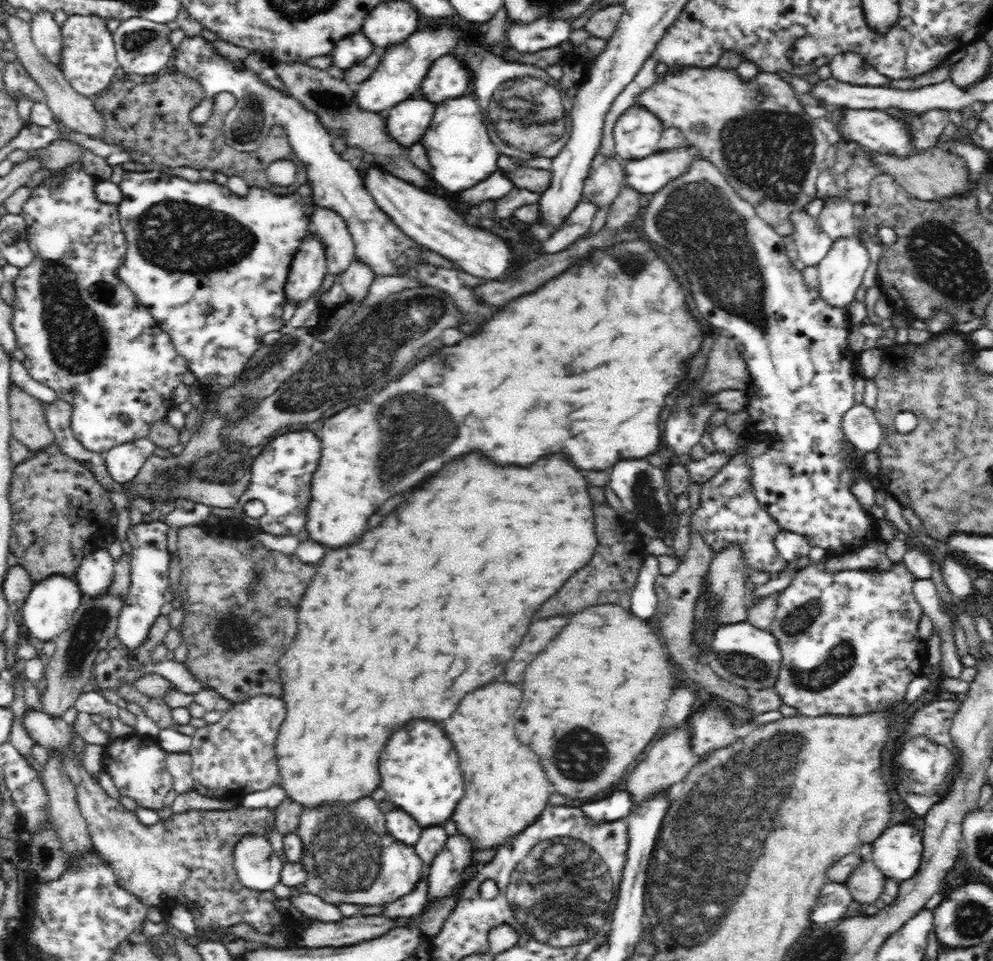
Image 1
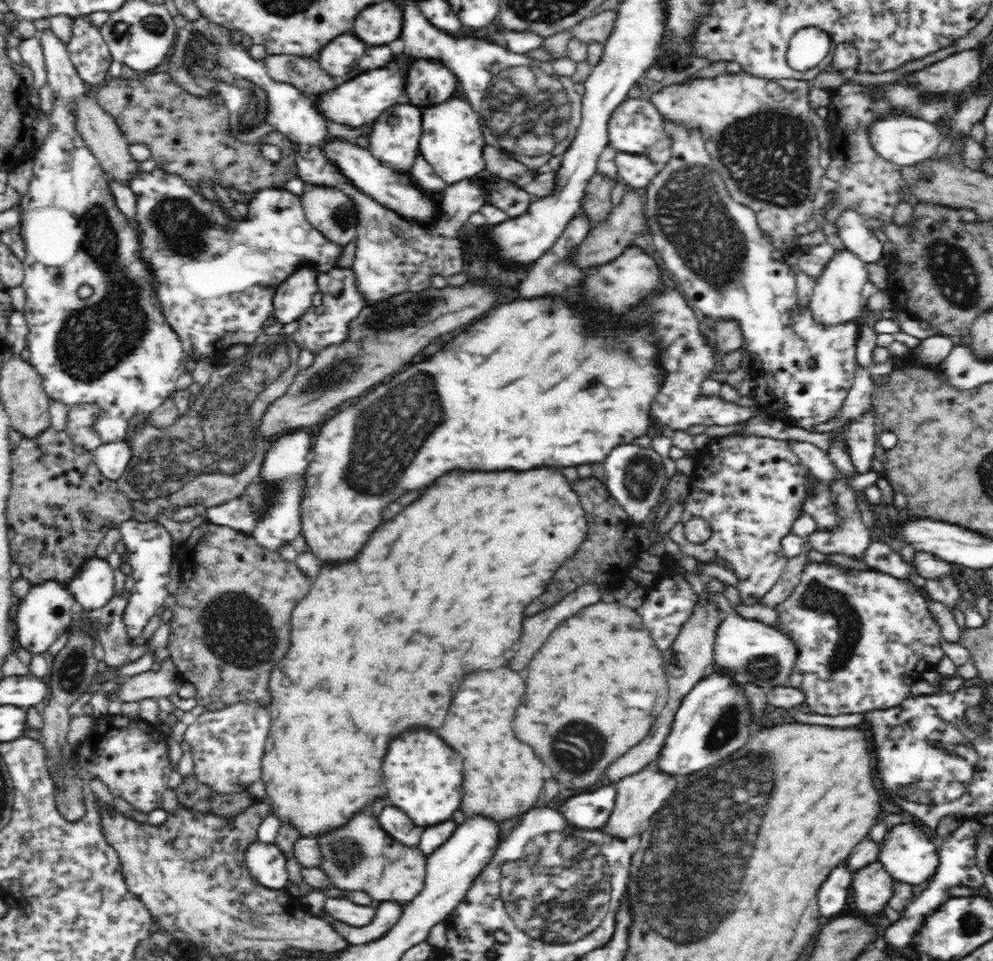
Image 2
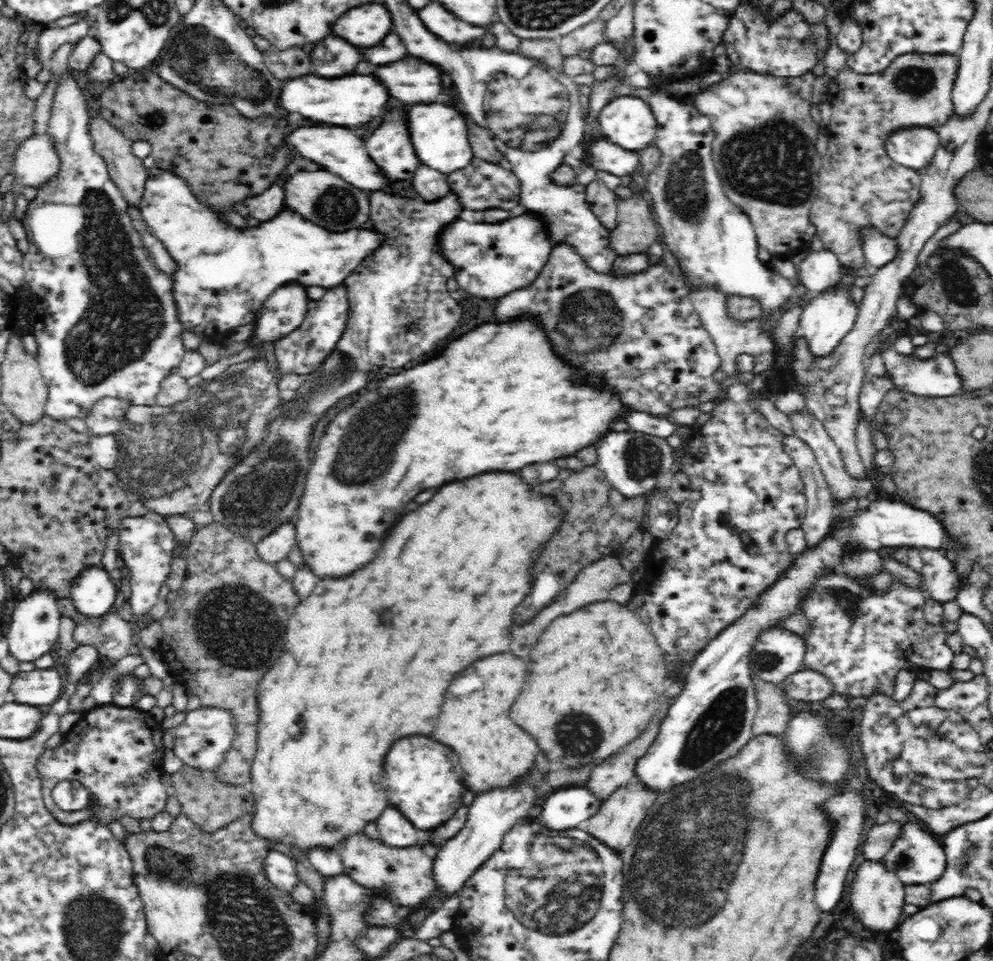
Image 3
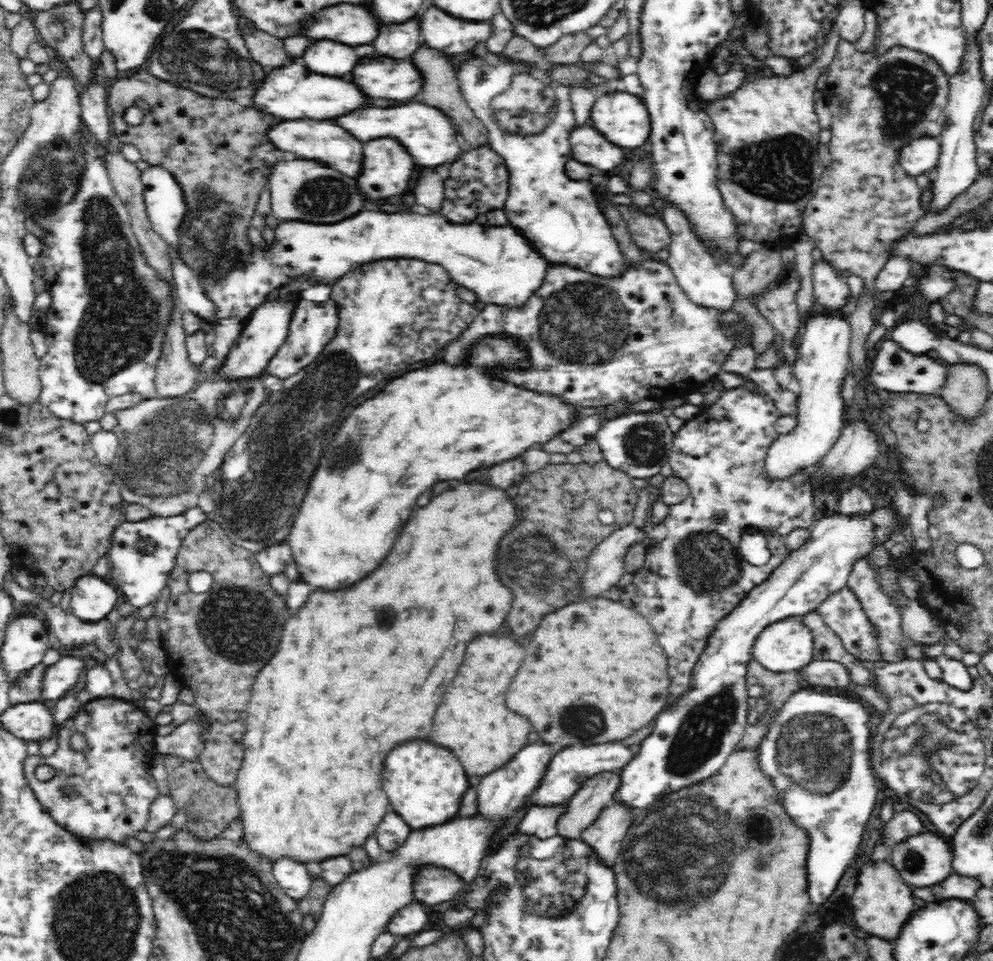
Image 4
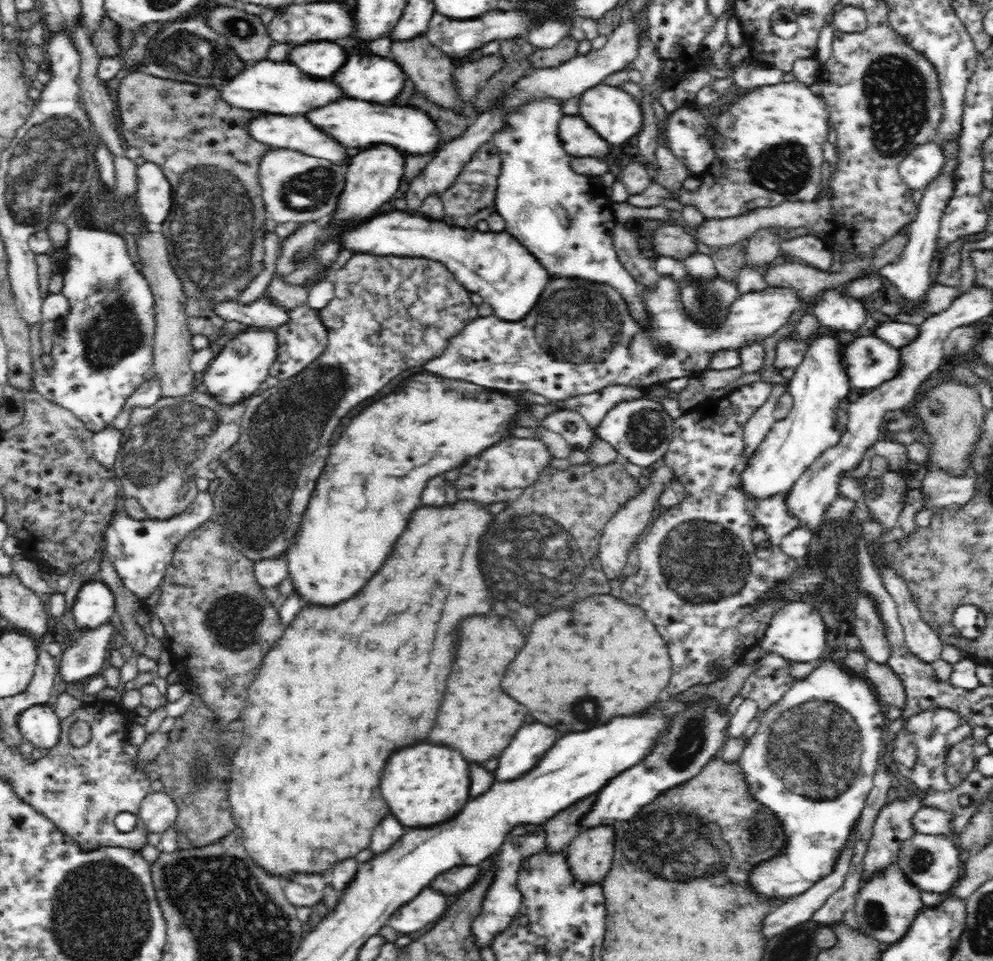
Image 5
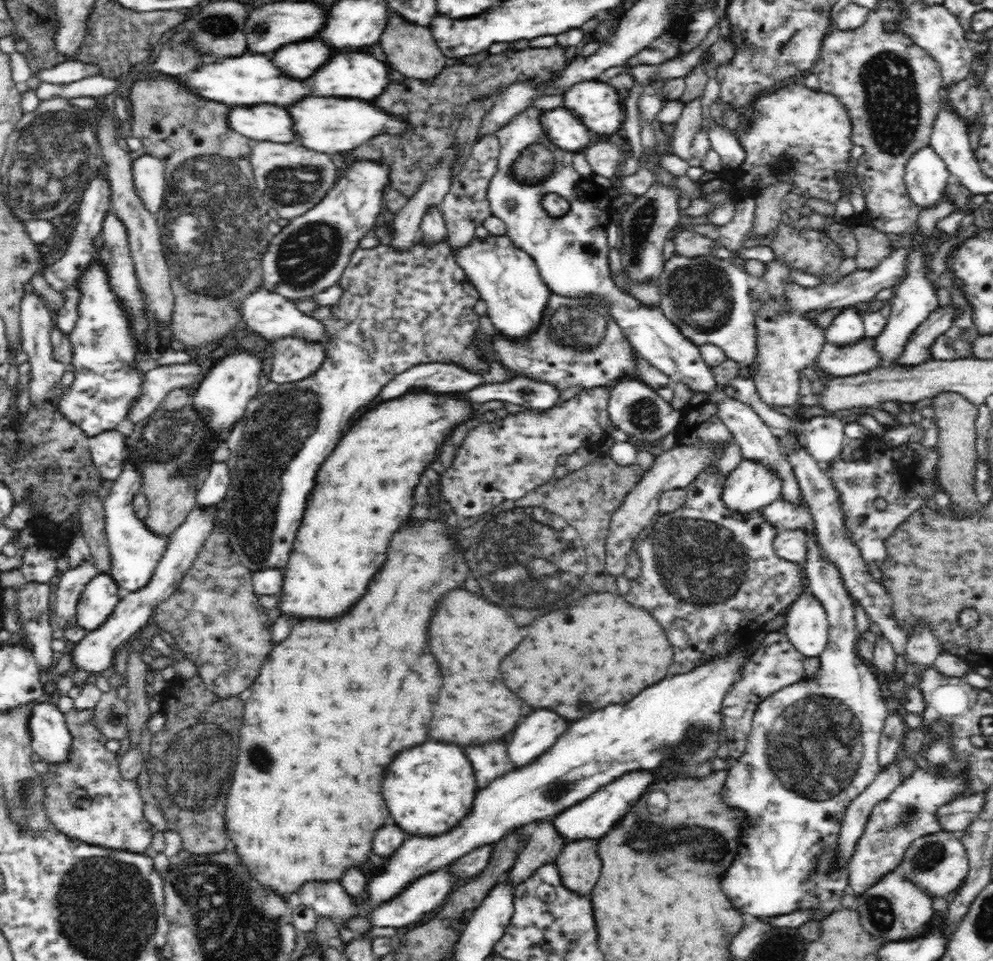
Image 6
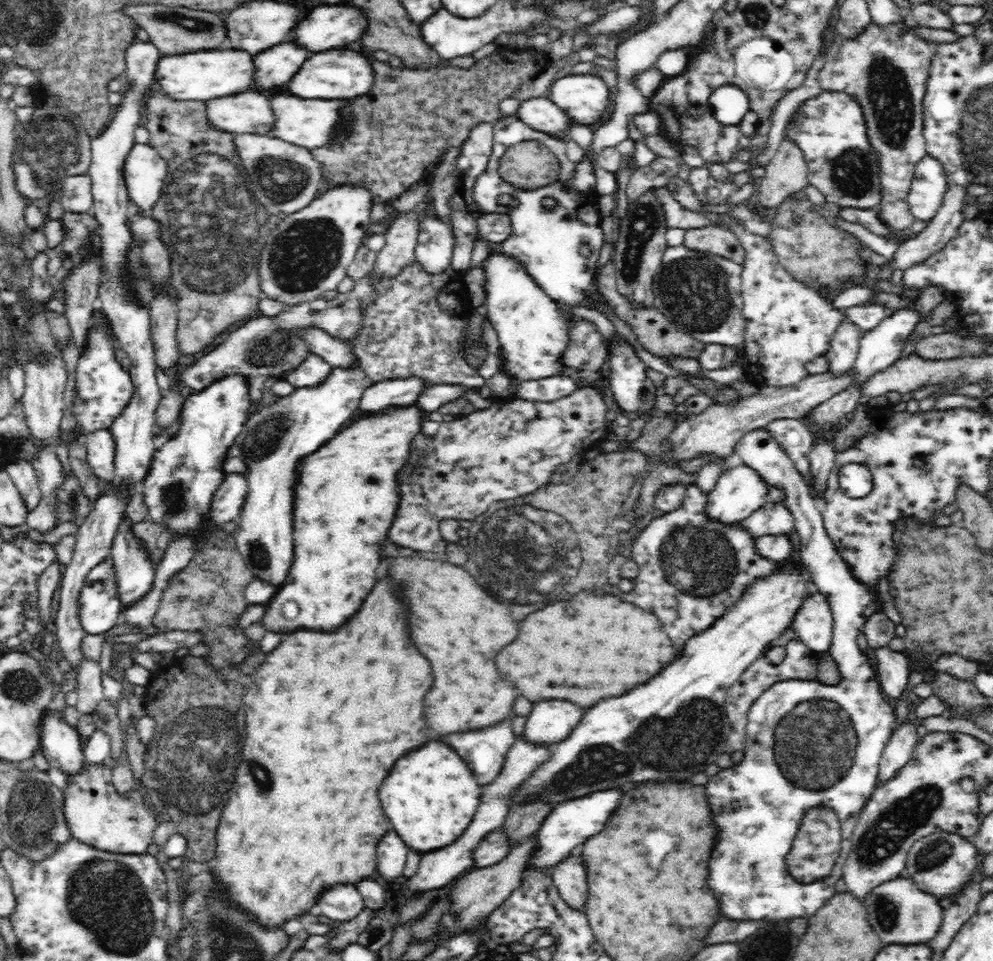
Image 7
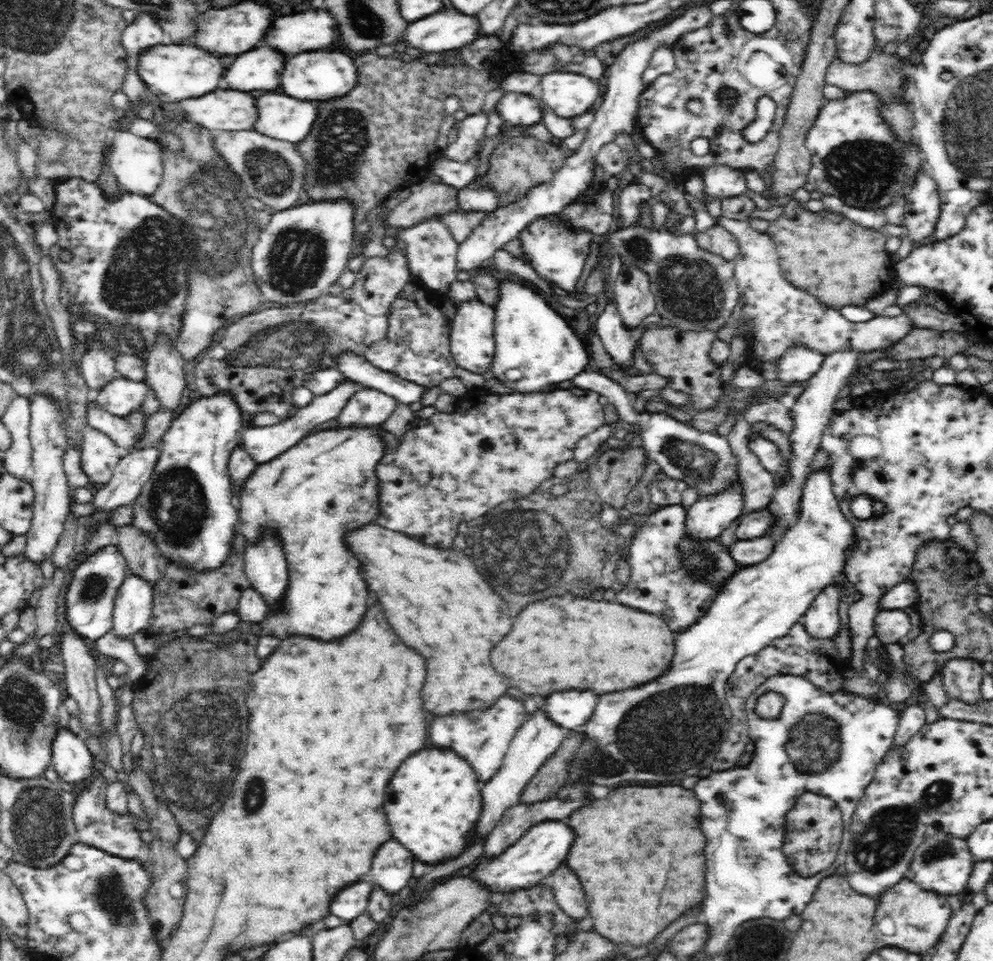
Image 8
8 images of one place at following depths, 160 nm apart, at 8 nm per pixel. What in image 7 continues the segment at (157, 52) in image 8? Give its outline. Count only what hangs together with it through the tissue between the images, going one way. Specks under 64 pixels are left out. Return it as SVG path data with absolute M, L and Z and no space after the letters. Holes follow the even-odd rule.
M225 47L186 54L162 55L154 72L155 83L172 101L210 101L228 94L256 91L252 82L252 54Z

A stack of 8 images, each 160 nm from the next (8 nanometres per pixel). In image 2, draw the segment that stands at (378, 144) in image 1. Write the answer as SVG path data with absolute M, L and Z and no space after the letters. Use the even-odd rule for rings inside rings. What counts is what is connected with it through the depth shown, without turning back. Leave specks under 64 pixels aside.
M270 54L264 59L269 75L276 82L295 86L301 93L314 96L334 90L338 80L324 71L320 63L306 56Z

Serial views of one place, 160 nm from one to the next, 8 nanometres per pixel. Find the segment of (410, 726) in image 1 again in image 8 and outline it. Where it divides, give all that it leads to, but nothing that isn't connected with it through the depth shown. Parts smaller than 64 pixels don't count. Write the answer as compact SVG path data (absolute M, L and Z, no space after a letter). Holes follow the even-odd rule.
M420 750L418 754L408 758L408 762L404 762L404 766L400 766L400 770L396 772L396 778L392 778L392 786L388 786L390 800L384 804L384 810L394 838L406 850L410 850L418 862L438 866L456 860L470 846L484 806L478 776L470 766L452 750Z

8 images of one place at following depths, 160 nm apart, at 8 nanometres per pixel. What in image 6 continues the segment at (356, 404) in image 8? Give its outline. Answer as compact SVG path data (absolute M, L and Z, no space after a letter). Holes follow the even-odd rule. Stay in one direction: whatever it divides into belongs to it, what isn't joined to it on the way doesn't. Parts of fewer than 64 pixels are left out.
M426 363L397 374L378 395L383 401L391 401L420 389L432 393L462 393L486 382L484 373L468 373L452 363Z

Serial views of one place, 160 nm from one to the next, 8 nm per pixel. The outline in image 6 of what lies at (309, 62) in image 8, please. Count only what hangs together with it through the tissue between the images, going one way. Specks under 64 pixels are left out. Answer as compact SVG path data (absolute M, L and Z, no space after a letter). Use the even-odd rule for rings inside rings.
M350 52L350 54L338 54L328 64L324 64L314 76L306 80L314 96L340 96L340 98L360 98L360 100L372 100L378 98L384 88L390 82L390 65L376 60L370 54L364 52Z

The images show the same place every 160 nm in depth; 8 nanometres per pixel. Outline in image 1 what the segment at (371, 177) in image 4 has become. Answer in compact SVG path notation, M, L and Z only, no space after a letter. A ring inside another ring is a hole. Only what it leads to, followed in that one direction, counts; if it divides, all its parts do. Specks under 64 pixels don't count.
M424 96L400 102L388 114L385 129L404 146L421 141L425 131L432 124L432 114L436 104L428 102Z

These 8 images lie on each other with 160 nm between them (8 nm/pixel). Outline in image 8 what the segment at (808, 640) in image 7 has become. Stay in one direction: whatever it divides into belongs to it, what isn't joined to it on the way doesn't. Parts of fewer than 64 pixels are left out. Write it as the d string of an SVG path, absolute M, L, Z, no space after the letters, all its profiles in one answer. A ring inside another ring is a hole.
M830 585L808 608L803 617L803 622L814 636L834 636L838 633L841 596L843 596L841 588Z

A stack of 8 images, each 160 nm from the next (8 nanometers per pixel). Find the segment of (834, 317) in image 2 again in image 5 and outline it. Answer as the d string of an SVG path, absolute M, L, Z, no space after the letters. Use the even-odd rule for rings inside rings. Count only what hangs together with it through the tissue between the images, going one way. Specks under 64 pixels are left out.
M836 332L822 334L808 345L802 362L795 368L794 375L789 380L789 393L793 398L790 414L774 422L766 438L762 440L760 446L750 456L744 470L741 471L740 490L748 500L768 500L775 494L787 494L820 454L839 443L842 434L836 429L836 418L838 418L836 408L838 405L844 405L854 390L849 384L848 375L842 365L842 346Z

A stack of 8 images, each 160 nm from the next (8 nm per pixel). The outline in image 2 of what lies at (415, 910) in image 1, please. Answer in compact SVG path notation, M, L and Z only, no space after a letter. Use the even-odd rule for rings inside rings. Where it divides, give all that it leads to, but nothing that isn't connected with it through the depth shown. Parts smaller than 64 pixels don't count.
M381 902L372 922L366 926L356 927L344 924L335 918L332 918L325 910L322 911L322 918L326 919L328 923L334 925L334 929L348 941L350 945L364 944L385 935L398 922L403 912L403 905L396 904L396 902Z

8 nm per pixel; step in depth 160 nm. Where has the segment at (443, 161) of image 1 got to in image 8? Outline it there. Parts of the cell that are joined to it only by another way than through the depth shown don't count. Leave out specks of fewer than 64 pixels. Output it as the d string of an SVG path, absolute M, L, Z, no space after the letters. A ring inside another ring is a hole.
M286 94L254 97L257 118L252 130L285 142L300 142L308 134L316 118L316 102L302 102Z

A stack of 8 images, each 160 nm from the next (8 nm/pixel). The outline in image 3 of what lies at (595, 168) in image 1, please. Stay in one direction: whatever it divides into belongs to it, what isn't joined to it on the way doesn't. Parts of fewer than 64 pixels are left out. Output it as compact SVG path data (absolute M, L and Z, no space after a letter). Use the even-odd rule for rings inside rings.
M599 179L590 182L585 189L591 210L604 226L614 230L617 227L617 200L614 191Z

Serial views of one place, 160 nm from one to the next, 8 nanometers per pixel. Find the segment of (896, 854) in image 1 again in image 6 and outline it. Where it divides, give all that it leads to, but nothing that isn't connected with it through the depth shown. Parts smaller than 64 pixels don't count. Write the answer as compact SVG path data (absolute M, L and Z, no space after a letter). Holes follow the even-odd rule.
M941 830L911 842L899 870L932 898L942 896L949 899L964 884L969 865L968 854L958 835Z

